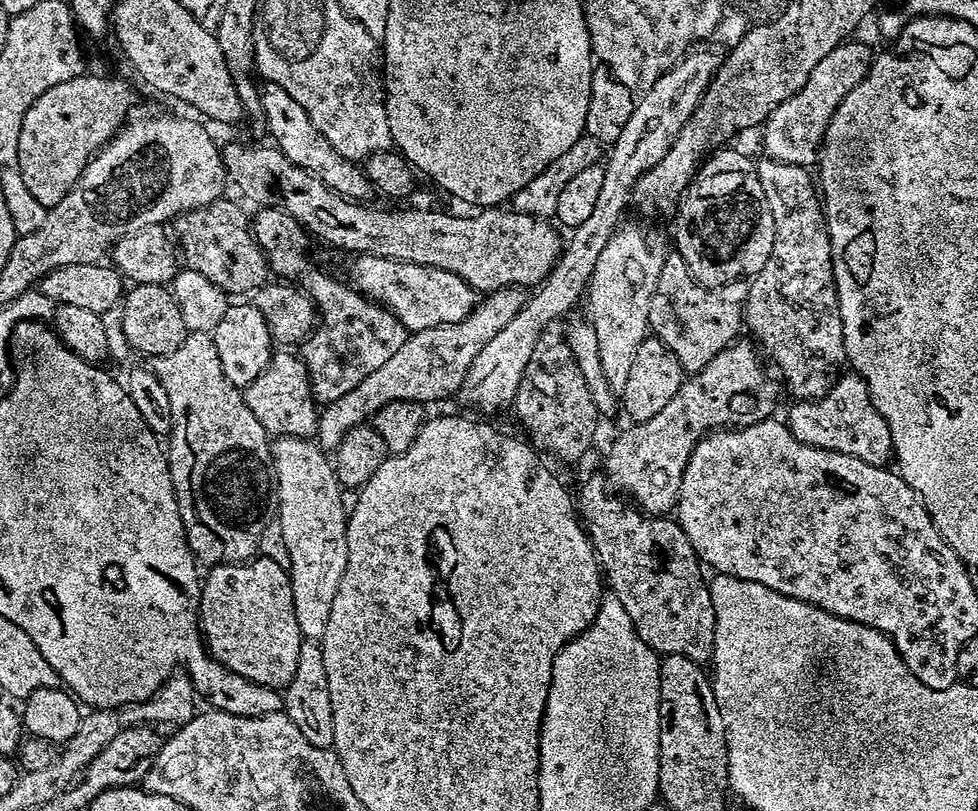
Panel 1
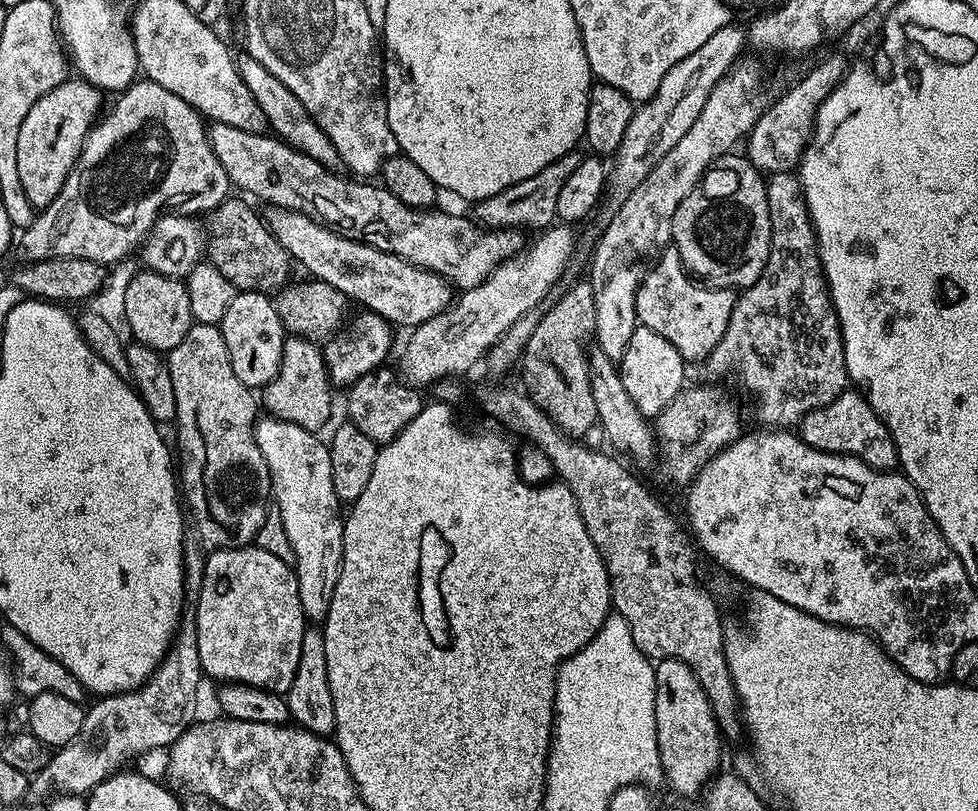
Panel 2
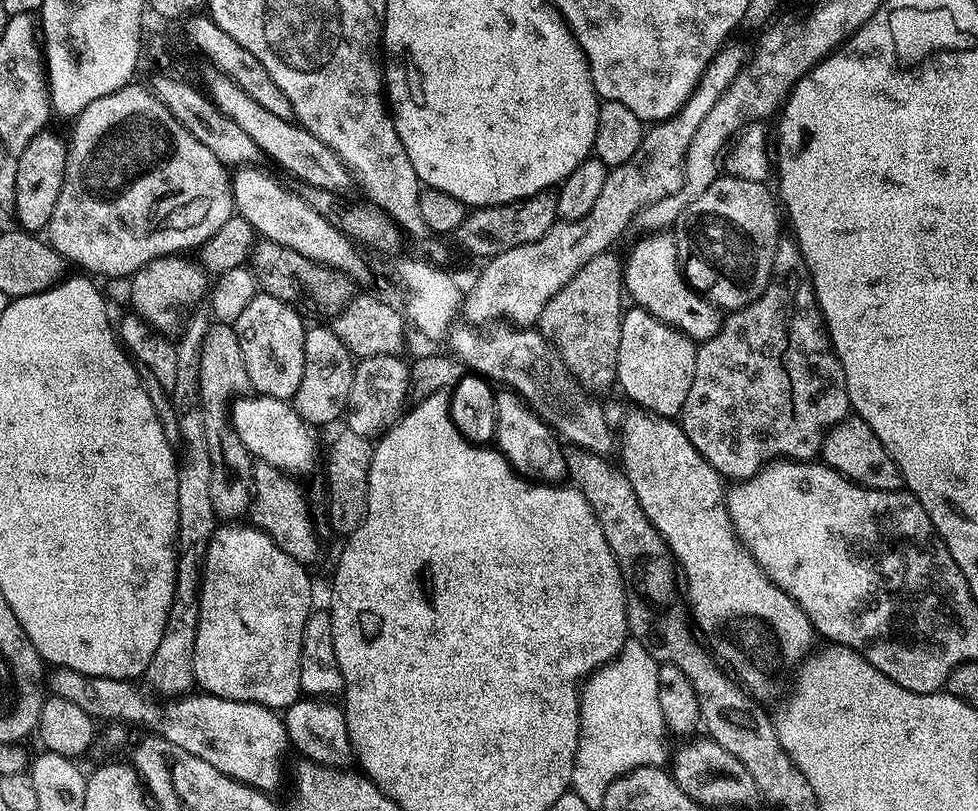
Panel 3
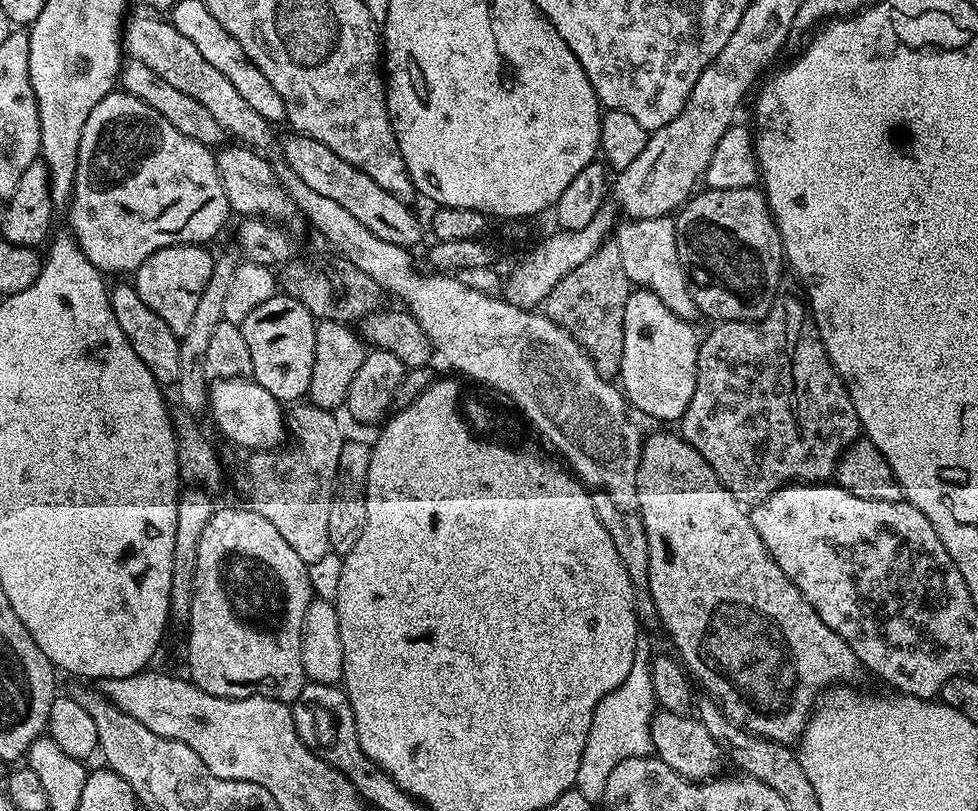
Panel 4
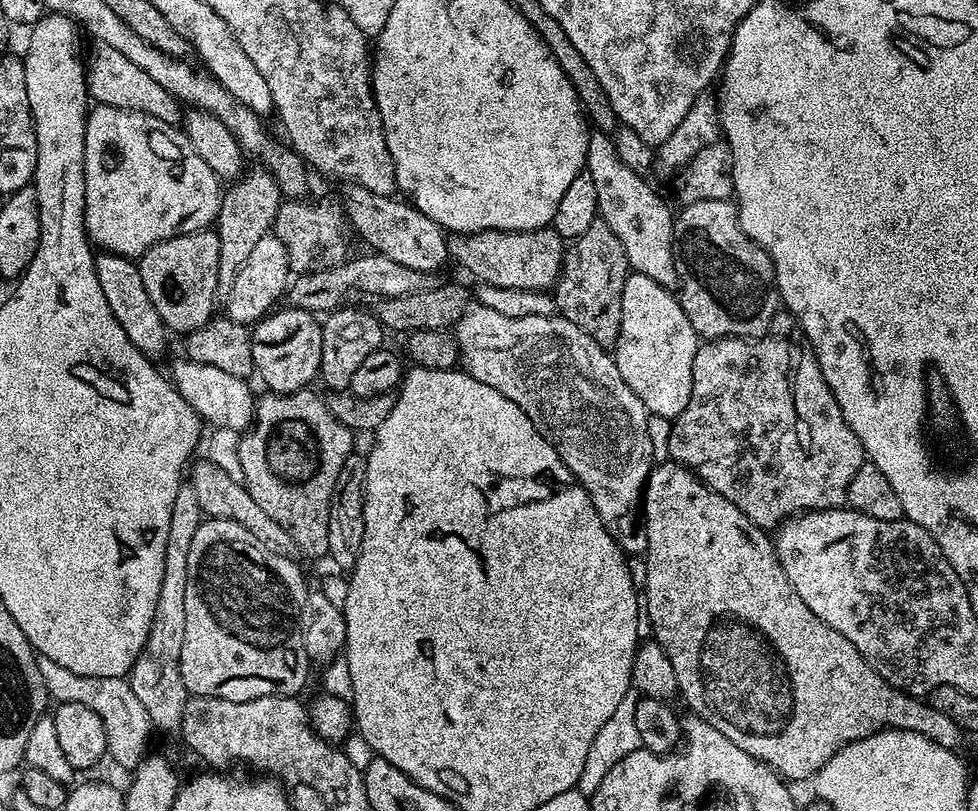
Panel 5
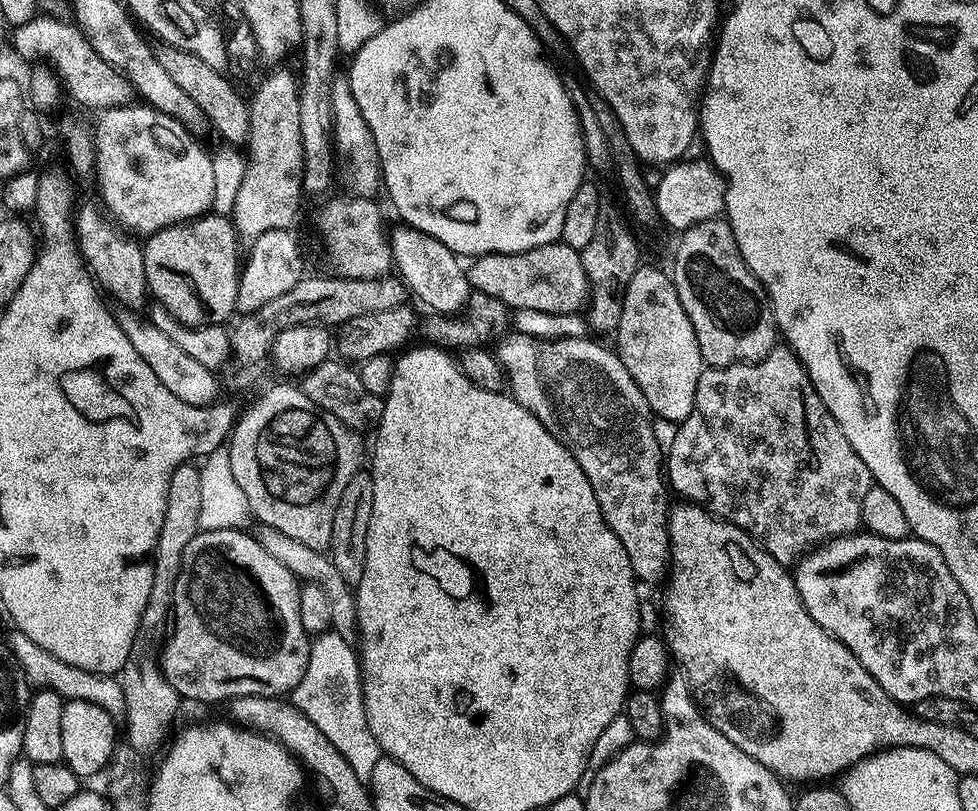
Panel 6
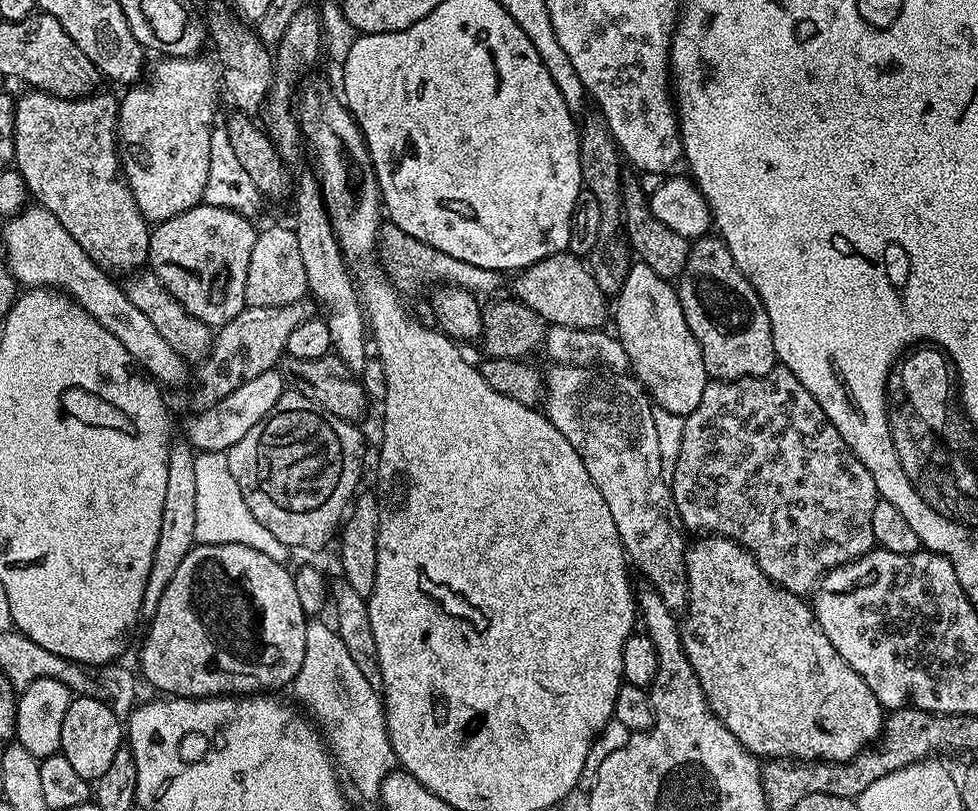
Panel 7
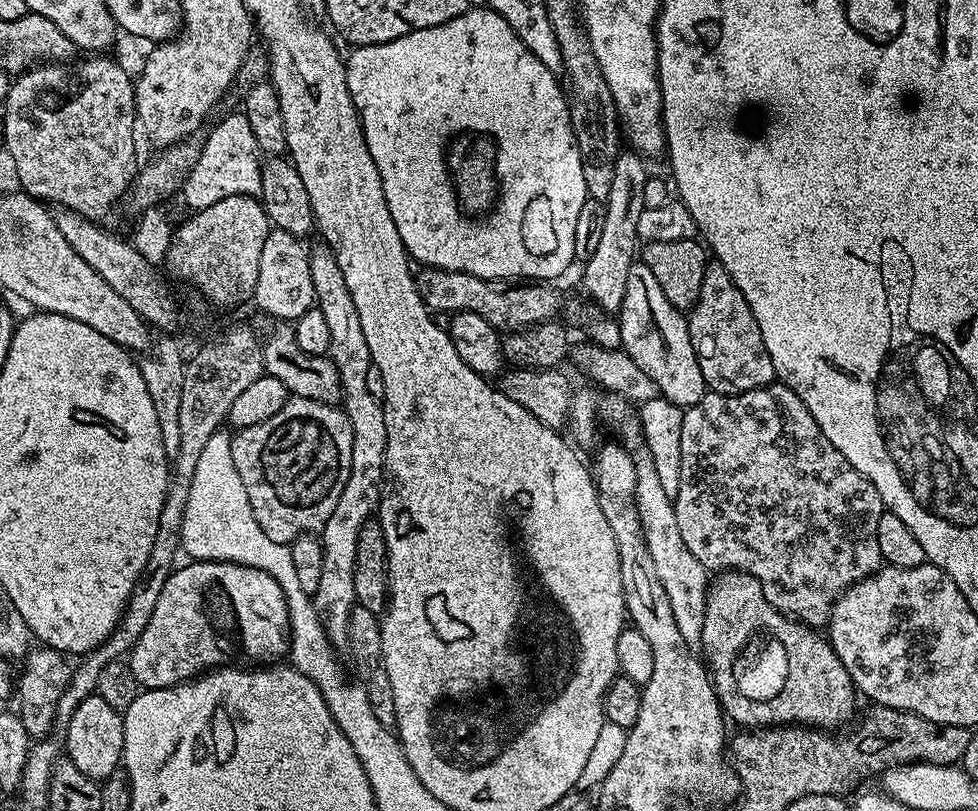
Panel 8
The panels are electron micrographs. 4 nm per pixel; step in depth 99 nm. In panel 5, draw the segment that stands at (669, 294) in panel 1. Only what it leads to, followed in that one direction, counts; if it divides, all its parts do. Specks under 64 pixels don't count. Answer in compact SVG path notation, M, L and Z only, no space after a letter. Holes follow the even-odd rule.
M589 131L584 167L590 174L590 178L594 178L594 187L598 193L598 206L600 207L599 219L604 220L606 226L610 226L610 230L614 230L614 234L618 234L618 238L622 242L622 250L626 250L629 269L638 274L646 274L646 278L654 278L654 282L658 282L663 288L675 289L678 277L676 274L676 249L672 238L674 212L664 205L663 198L647 184L648 180L643 175L630 170L629 166L622 162L618 156L618 150L615 149L613 137L607 131Z

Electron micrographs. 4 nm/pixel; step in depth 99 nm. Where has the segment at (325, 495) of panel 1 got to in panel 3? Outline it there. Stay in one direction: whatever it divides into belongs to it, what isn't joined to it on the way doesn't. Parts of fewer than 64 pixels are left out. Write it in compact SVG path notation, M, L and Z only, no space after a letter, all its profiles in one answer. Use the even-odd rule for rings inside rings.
M251 395L237 399L230 408L232 428L246 446L246 450L252 453L257 461L274 466L293 478L301 478L300 476L307 472L314 471L317 433L298 415L289 401Z

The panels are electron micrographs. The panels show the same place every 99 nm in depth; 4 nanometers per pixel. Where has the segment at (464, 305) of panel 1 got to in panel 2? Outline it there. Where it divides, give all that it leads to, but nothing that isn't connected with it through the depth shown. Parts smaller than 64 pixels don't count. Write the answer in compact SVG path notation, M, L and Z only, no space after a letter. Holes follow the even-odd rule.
M268 206L263 209L262 219L271 230L272 237L285 248L288 255L292 257L299 267L301 264L309 272L307 274L309 277L318 279L322 283L328 283L334 290L341 291L342 294L347 296L349 301L354 302L354 300L357 300L358 303L364 304L360 306L363 306L367 311L377 312L380 317L393 326L405 324L405 329L411 330L417 324L442 314L453 303L453 285L449 284L438 273L414 266L394 254L386 254L369 244L339 236L336 232L325 228L323 224L306 218L306 214L298 214L294 210Z

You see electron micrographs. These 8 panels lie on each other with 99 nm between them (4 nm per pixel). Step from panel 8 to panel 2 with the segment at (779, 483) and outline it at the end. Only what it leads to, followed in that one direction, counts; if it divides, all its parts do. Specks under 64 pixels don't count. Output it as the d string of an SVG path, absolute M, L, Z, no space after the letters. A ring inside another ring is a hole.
M774 172L767 177L766 183L768 186L766 198L770 206L770 226L772 227L772 255L766 258L766 266L762 270L758 282L754 282L749 288L743 289L737 295L736 305L730 314L730 326L726 328L722 342L718 342L718 346L714 346L714 350L708 356L706 367L716 376L728 376L730 374L736 376L737 382L752 395L752 400L756 403L756 416L764 423L761 425L772 430L792 430L804 419L806 413L834 402L834 398L838 398L849 387L850 381L846 370L840 320L836 316L836 307L832 304L832 293L828 290L828 279L824 276L824 267L820 264L820 250L816 246L816 230L812 226L812 219L808 213L806 198L804 197L804 187L800 185L799 175L792 172Z

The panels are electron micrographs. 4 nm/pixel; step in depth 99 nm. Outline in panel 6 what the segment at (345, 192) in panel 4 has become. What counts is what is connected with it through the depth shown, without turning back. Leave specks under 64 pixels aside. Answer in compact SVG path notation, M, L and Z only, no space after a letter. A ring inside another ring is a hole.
M399 226L390 232L390 247L395 271L399 273L409 293L417 296L424 304L429 304L438 314L457 313L461 306L469 299L470 289L468 279L464 277L464 268L457 253L451 252L445 244L438 242L430 234L411 226ZM457 260L457 261L456 261ZM469 295L469 296L468 296ZM468 296L468 297L467 297ZM465 299L465 300L464 300ZM464 300L464 301L463 301Z

